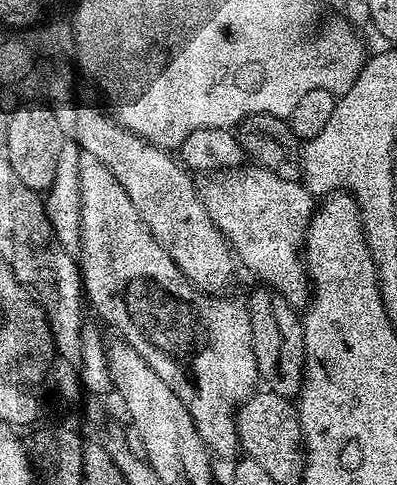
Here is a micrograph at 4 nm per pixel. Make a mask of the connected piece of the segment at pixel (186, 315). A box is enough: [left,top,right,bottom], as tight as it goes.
[45,142,260,460]

